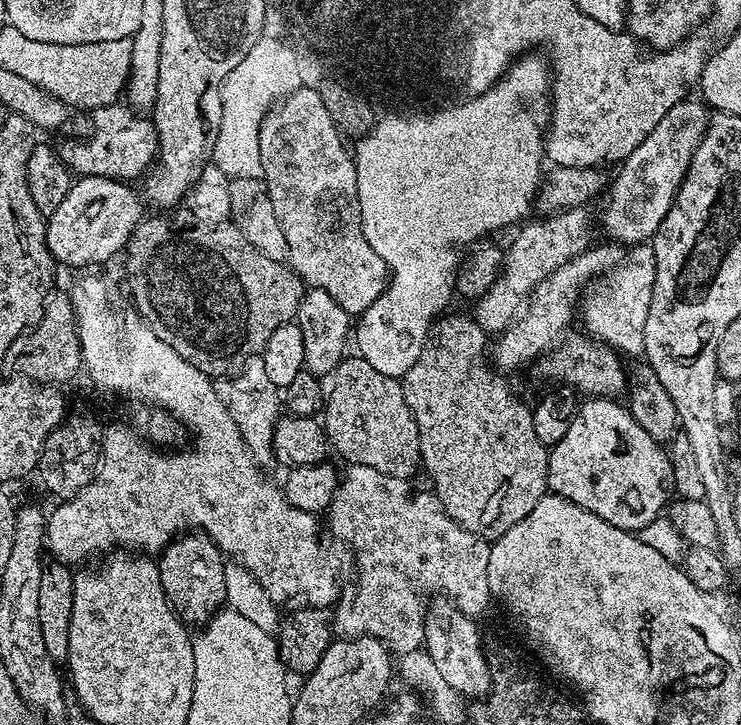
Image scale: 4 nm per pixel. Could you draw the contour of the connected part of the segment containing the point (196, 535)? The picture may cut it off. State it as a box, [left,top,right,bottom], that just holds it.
[158,530,226,626]

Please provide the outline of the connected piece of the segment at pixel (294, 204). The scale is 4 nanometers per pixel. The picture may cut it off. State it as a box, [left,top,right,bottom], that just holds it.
[258,86,390,317]

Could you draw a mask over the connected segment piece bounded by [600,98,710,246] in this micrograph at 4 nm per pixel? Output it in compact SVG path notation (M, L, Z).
M682 99L670 107L645 140L622 160L616 181L607 185L608 197L600 208L600 224L609 241L620 246L635 246L651 241L662 218L668 213L676 191L684 180L690 158L708 128L709 109L699 99L692 99Z

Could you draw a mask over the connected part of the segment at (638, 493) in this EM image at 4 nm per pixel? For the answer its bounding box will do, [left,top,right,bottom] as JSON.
[548,398,673,534]

